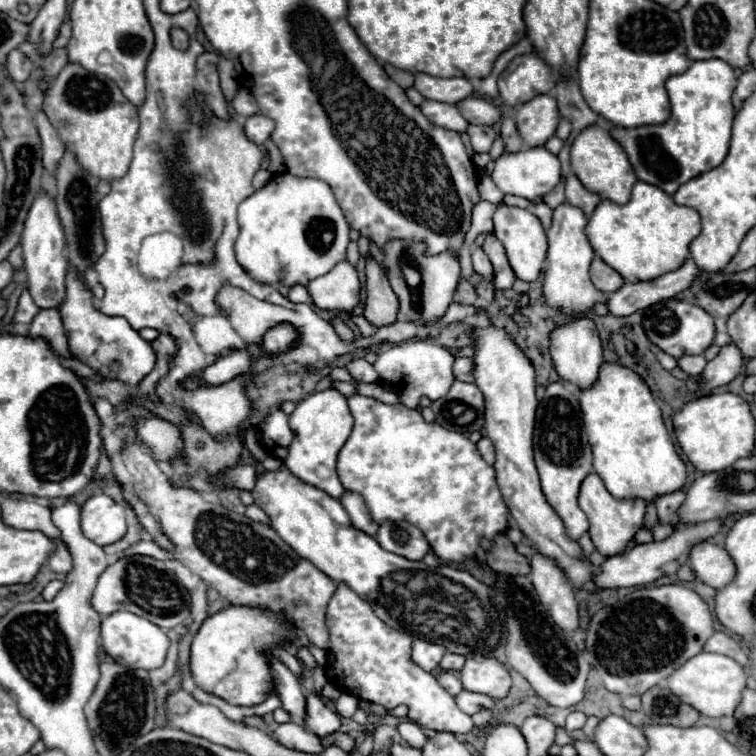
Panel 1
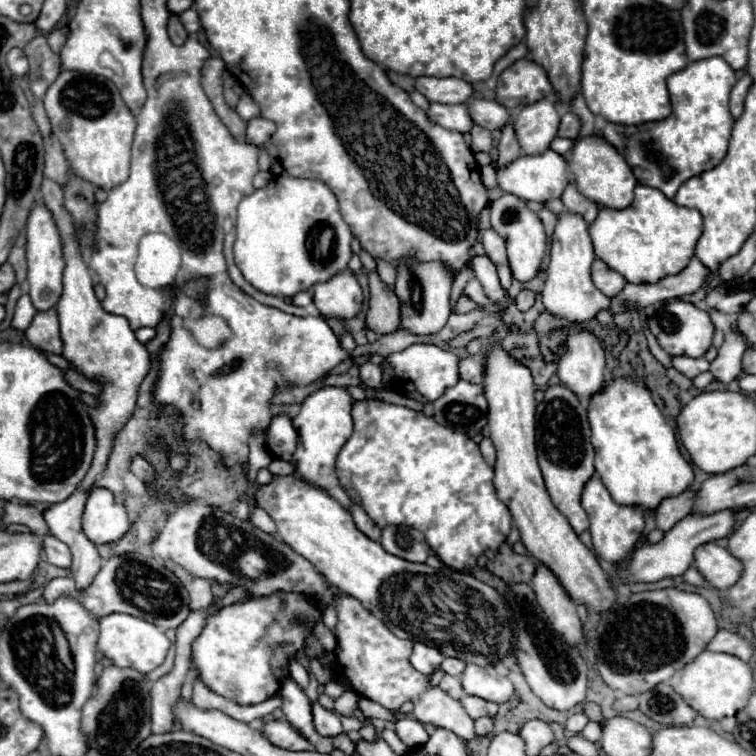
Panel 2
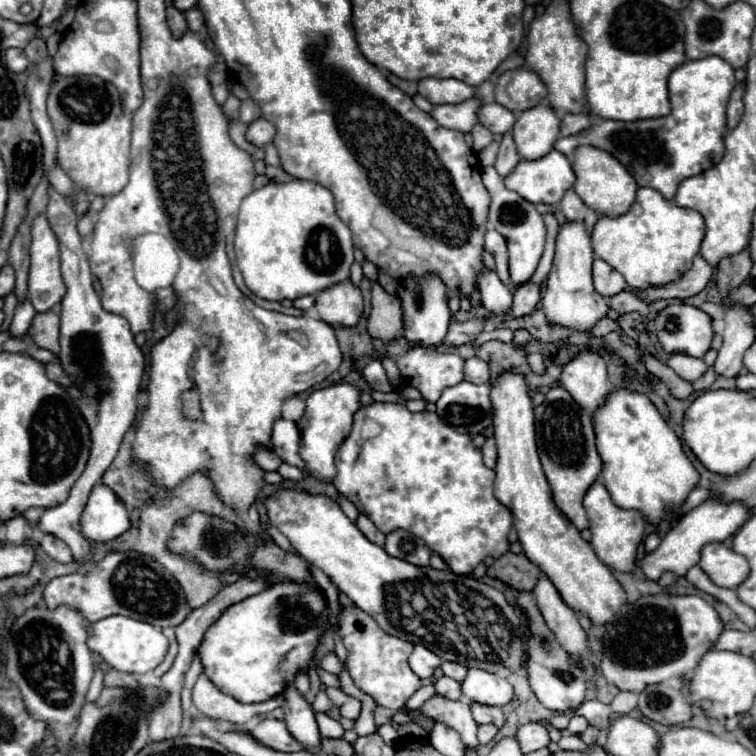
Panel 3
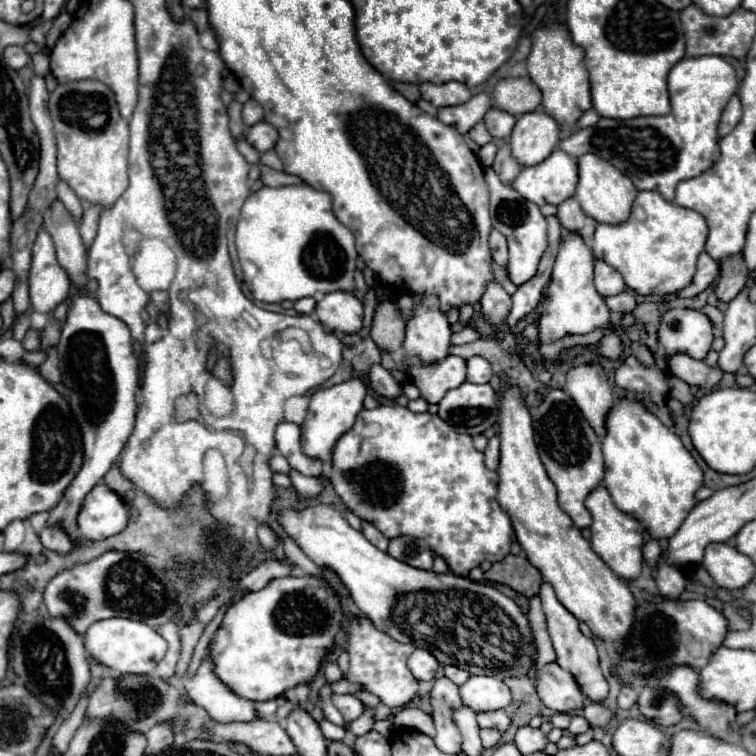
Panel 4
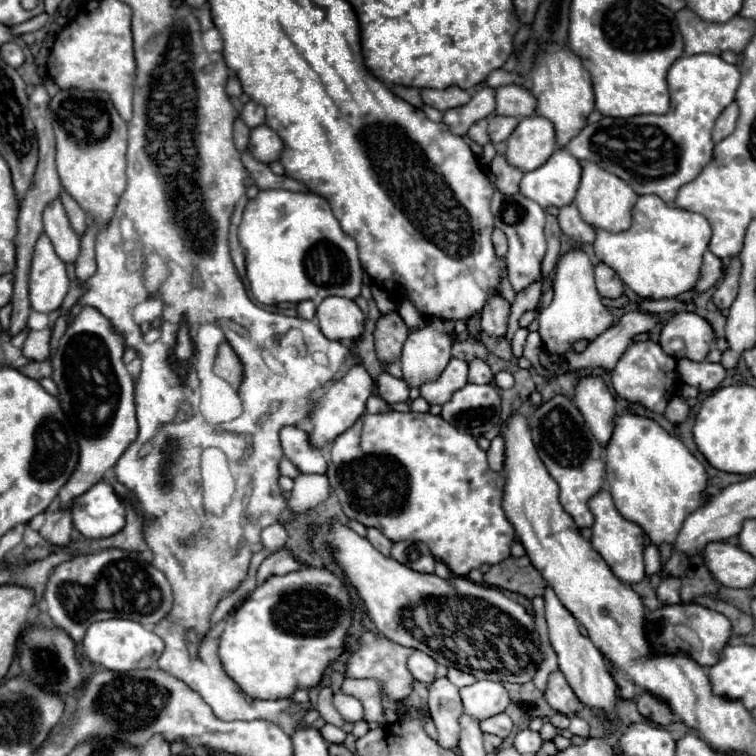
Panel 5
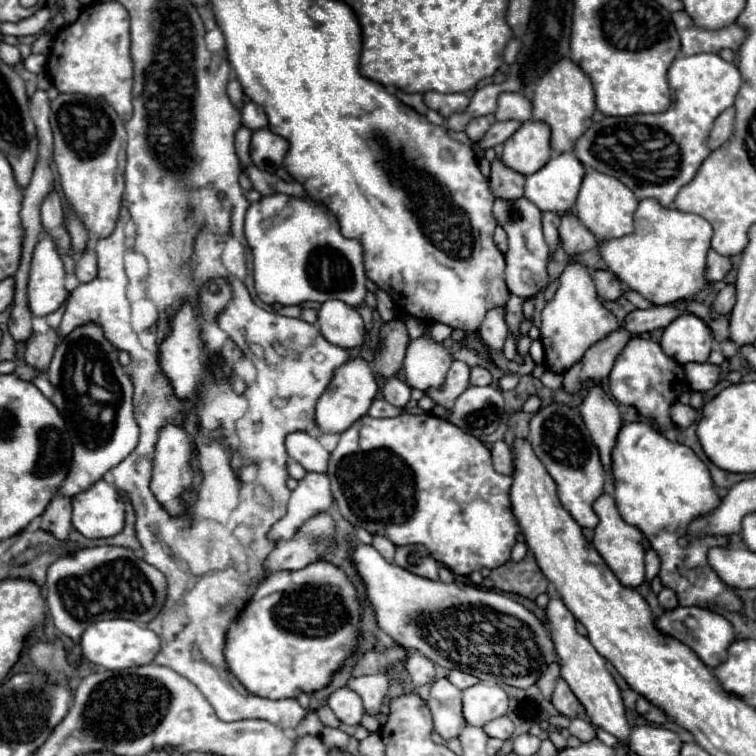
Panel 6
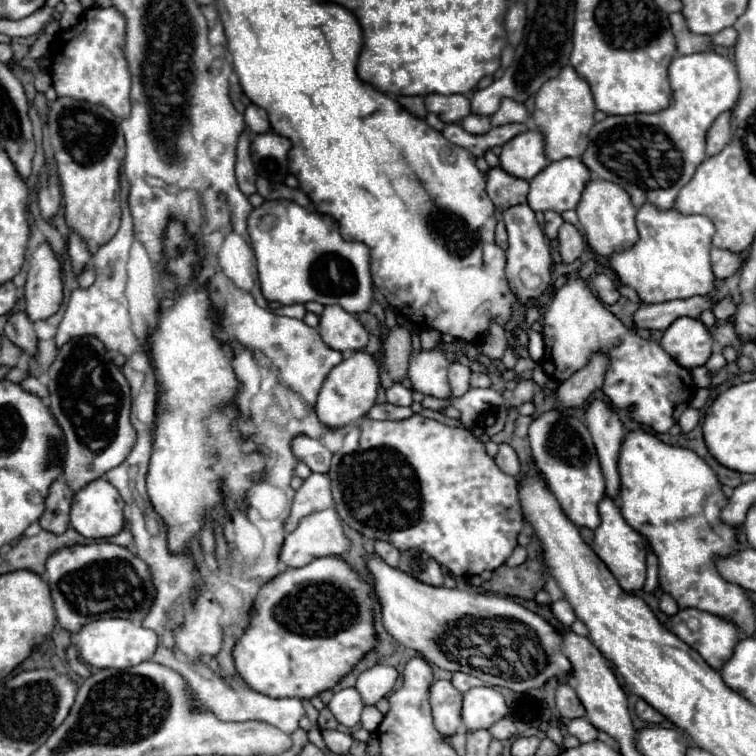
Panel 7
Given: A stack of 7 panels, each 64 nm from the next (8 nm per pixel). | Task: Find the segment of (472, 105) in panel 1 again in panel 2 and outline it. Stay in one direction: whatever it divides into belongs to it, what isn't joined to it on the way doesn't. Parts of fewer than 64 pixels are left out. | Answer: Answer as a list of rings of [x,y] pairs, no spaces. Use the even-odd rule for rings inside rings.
[[[472,98],[472,102],[468,100],[468,108],[470,108],[470,116],[474,120],[474,124],[486,128],[486,130],[502,130],[504,126],[508,126],[512,122],[508,110],[494,102],[494,100],[482,100],[482,98]]]

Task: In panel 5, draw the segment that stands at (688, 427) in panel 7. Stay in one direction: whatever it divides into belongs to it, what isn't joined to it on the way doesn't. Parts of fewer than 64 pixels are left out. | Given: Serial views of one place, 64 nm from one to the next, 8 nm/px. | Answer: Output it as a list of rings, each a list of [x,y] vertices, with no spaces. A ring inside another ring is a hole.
[[[674,396],[666,408],[666,414],[664,414],[670,422],[674,424],[682,424],[688,420],[690,416],[690,406],[680,398],[680,396]]]

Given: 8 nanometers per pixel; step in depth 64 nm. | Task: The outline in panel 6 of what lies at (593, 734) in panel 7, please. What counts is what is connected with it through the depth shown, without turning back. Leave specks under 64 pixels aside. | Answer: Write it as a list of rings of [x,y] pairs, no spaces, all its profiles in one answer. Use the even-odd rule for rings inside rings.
[[[572,718],[570,726],[568,726],[568,732],[570,732],[572,736],[580,738],[582,742],[590,742],[590,740],[596,736],[594,726],[592,726],[588,720],[584,720],[584,718]]]

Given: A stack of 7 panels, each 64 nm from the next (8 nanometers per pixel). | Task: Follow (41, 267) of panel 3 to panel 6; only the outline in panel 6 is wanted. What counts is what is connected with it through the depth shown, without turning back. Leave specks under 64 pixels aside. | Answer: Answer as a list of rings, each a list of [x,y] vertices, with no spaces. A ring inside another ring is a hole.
[[[44,236],[32,254],[28,280],[28,306],[32,316],[48,316],[66,300],[64,266],[54,248],[54,242]]]

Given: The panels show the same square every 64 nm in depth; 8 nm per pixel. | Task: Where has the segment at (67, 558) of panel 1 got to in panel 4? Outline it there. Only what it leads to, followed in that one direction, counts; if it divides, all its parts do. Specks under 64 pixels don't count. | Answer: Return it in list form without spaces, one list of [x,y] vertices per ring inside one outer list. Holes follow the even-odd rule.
[[[54,524],[54,526],[46,526],[40,532],[40,540],[46,548],[58,552],[58,554],[66,554],[72,550],[72,540],[68,536],[68,532],[62,528],[62,524]]]

